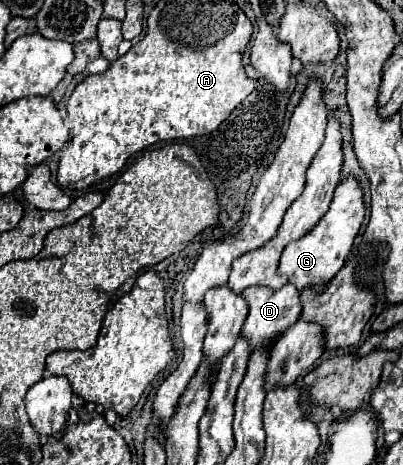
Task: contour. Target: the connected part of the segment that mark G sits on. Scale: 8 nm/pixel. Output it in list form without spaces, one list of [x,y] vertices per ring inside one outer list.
[[[348,178],[342,184],[338,184],[334,192],[334,200],[328,208],[328,212],[322,216],[322,220],[300,240],[288,244],[282,252],[280,264],[278,264],[278,274],[286,276],[290,284],[294,284],[298,290],[312,288],[314,292],[324,292],[326,284],[338,274],[338,270],[344,266],[350,248],[354,244],[354,238],[364,222],[364,200],[362,200],[362,190],[356,182],[356,178]]]

